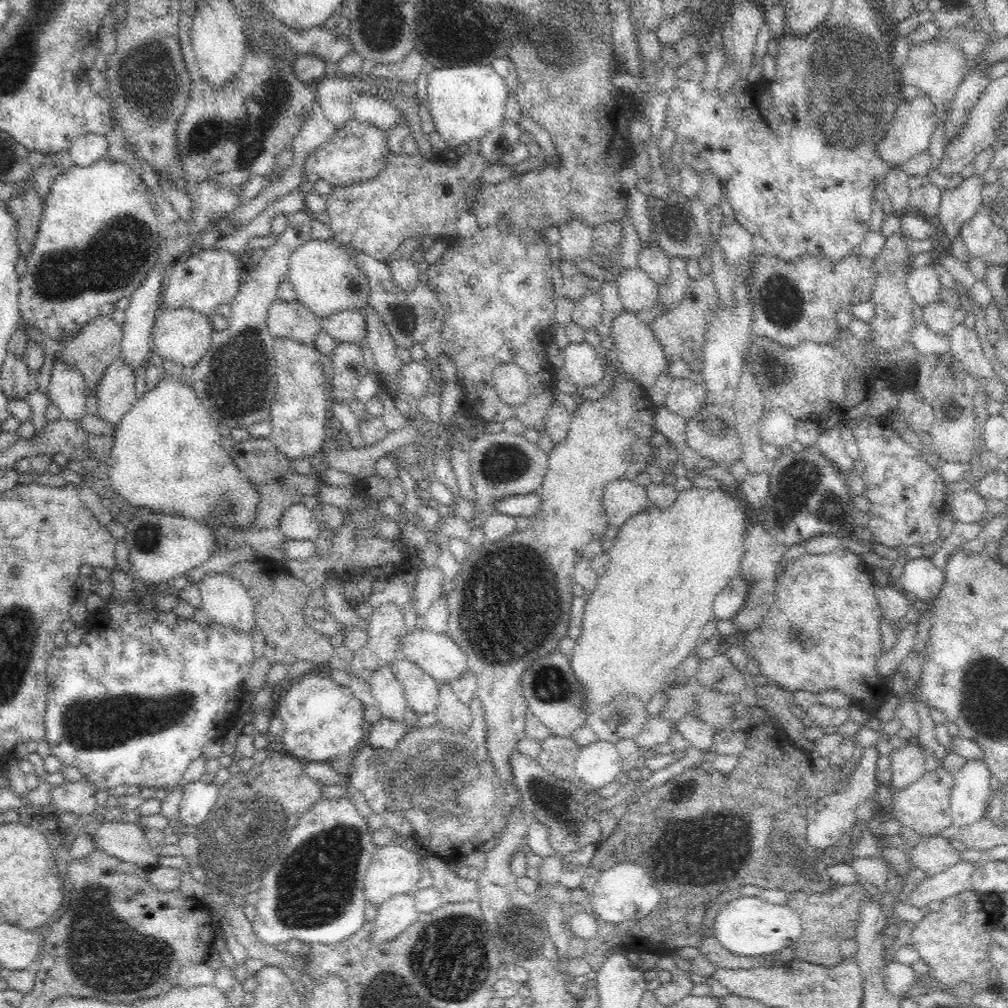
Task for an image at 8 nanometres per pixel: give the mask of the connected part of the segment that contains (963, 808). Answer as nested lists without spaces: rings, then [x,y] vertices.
[[[982,759],[968,760],[954,775],[950,802],[952,824],[962,827],[984,817],[994,796],[991,775]]]

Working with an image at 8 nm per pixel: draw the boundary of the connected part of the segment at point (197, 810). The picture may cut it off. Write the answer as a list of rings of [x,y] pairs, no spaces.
[[[199,781],[188,784],[182,796],[178,820],[186,827],[204,826],[216,806],[218,797],[219,790],[215,784],[202,784]]]

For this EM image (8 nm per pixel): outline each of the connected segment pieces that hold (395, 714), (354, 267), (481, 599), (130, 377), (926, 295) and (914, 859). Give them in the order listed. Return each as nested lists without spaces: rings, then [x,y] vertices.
[[[384,664],[372,670],[369,678],[375,704],[380,708],[384,719],[403,720],[408,709],[401,682],[396,678],[391,665]]]
[[[314,238],[299,246],[290,256],[287,276],[292,282],[295,299],[319,320],[334,316],[338,312],[362,312],[370,306],[370,282],[356,262],[356,252],[349,252],[347,245],[334,239],[326,241]]]
[[[607,367],[606,373],[612,374],[612,389],[608,394],[605,394],[599,400],[587,400],[583,404],[580,404],[578,409],[573,414],[571,425],[566,435],[566,438],[557,445],[548,446],[548,464],[546,478],[544,479],[542,488],[539,490],[540,497],[540,510],[536,514],[533,514],[529,519],[529,527],[523,532],[516,532],[495,543],[484,543],[475,550],[469,550],[467,559],[462,564],[460,572],[455,580],[455,587],[447,597],[448,608],[450,609],[450,616],[448,619],[448,635],[452,637],[452,640],[465,652],[467,656],[467,668],[470,670],[477,680],[477,689],[475,694],[481,699],[483,710],[485,711],[485,722],[488,731],[488,753],[490,753],[490,759],[494,764],[495,770],[499,775],[501,786],[506,788],[508,782],[512,782],[512,787],[518,791],[516,783],[514,783],[514,773],[512,773],[512,756],[518,751],[518,744],[526,740],[525,732],[525,720],[529,714],[529,708],[522,697],[522,691],[520,691],[520,680],[526,666],[530,662],[534,662],[536,658],[542,658],[546,654],[557,650],[557,644],[560,638],[564,638],[566,630],[568,630],[568,622],[570,618],[570,604],[573,598],[572,586],[576,586],[574,580],[574,571],[576,564],[583,559],[584,549],[592,540],[597,540],[600,537],[604,537],[604,532],[609,527],[607,524],[607,514],[603,505],[603,496],[606,487],[616,479],[628,479],[635,482],[635,478],[643,472],[646,472],[646,468],[651,465],[651,462],[656,463],[658,447],[652,443],[653,436],[657,433],[656,423],[656,406],[651,401],[650,396],[645,390],[644,386],[639,382],[636,382],[633,378],[629,377],[620,368]]]
[[[121,357],[114,359],[97,386],[100,418],[118,425],[132,409],[136,399],[135,367]]]
[[[933,264],[918,268],[907,277],[907,290],[915,305],[926,307],[934,304],[943,288]]]
[[[946,836],[920,838],[909,850],[911,862],[915,868],[925,873],[925,878],[958,864],[960,853]]]

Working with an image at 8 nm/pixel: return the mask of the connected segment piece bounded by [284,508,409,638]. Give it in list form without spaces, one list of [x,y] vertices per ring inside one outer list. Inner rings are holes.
[[[376,508],[373,511],[358,511],[353,513],[345,513],[345,521],[341,530],[333,539],[333,546],[323,557],[314,553],[306,562],[299,562],[298,560],[286,559],[284,568],[294,578],[300,579],[304,582],[305,587],[308,588],[307,603],[304,607],[305,620],[315,631],[324,634],[327,637],[340,637],[340,630],[344,624],[339,623],[332,613],[328,611],[326,597],[324,597],[324,574],[328,571],[333,571],[336,574],[336,584],[340,584],[344,589],[345,596],[351,607],[355,611],[361,611],[364,598],[368,598],[372,592],[372,583],[377,580],[383,580],[394,574],[402,574],[408,570],[408,565],[402,557],[402,547],[394,547],[392,542],[388,539],[368,539],[354,547],[352,543],[352,536],[354,536],[354,528],[365,528],[370,530],[376,526],[376,522],[382,518],[380,511]],[[315,610],[325,610],[324,618],[318,620],[314,618]]]

